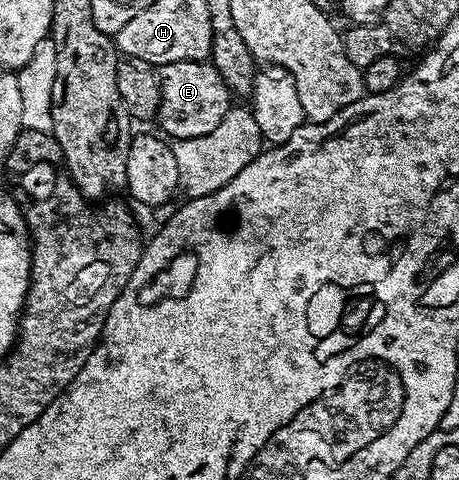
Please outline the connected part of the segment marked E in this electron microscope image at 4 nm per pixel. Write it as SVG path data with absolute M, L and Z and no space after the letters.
M209 60L177 61L161 66L160 84L162 98L156 125L163 129L161 132L167 138L174 141L192 139L208 135L208 131L216 131L216 127L220 127L220 119L224 119L224 115L228 115L232 108L230 88L224 83L220 71Z

